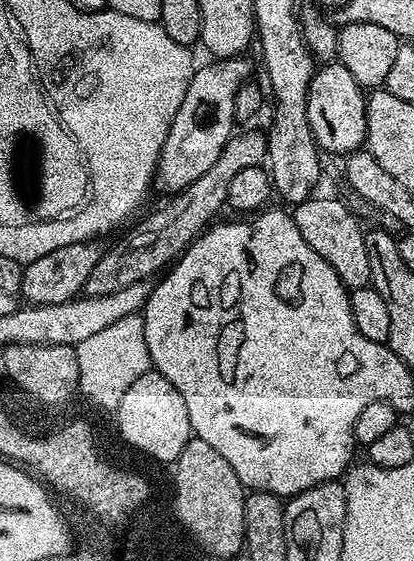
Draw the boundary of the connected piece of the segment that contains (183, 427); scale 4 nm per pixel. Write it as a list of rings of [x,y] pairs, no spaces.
[[[154,369],[137,377],[137,381],[125,389],[122,427],[128,445],[136,446],[156,464],[174,464],[181,449],[185,449],[185,445],[193,438],[189,412],[185,409],[181,393],[177,393],[177,389],[173,389],[173,385],[169,385],[169,381],[165,381],[165,377],[161,377],[161,373]]]

